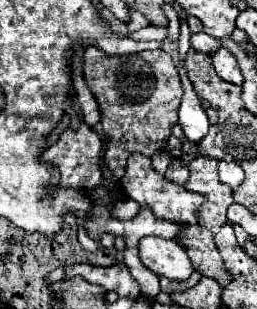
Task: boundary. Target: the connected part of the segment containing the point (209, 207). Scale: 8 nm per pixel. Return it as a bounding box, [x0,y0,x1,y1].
[184,174,234,234]

